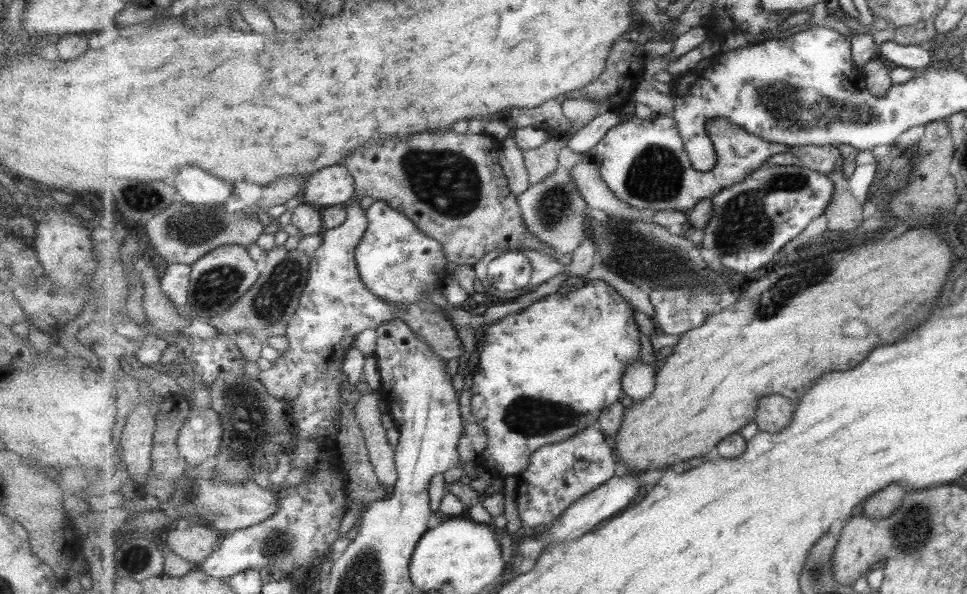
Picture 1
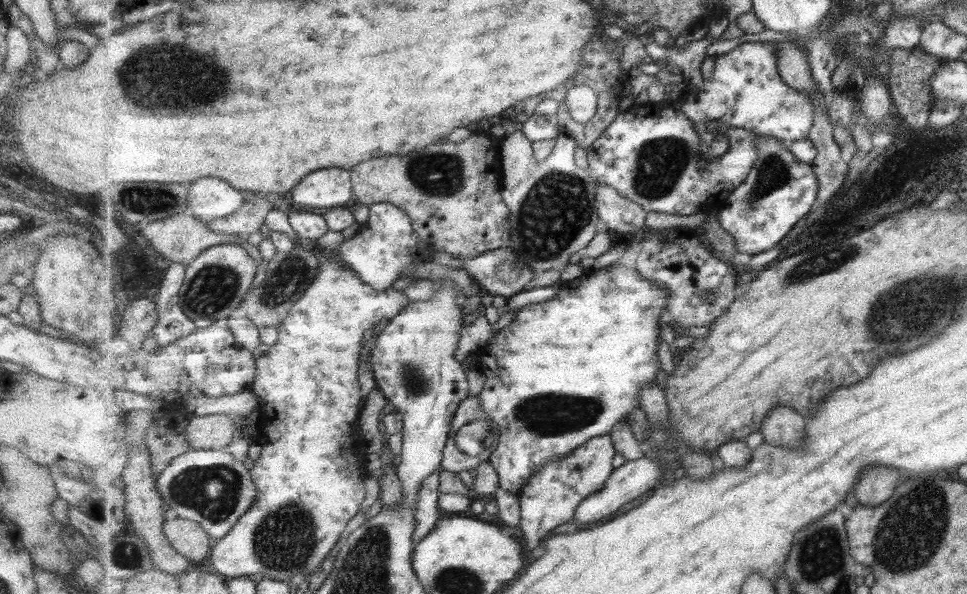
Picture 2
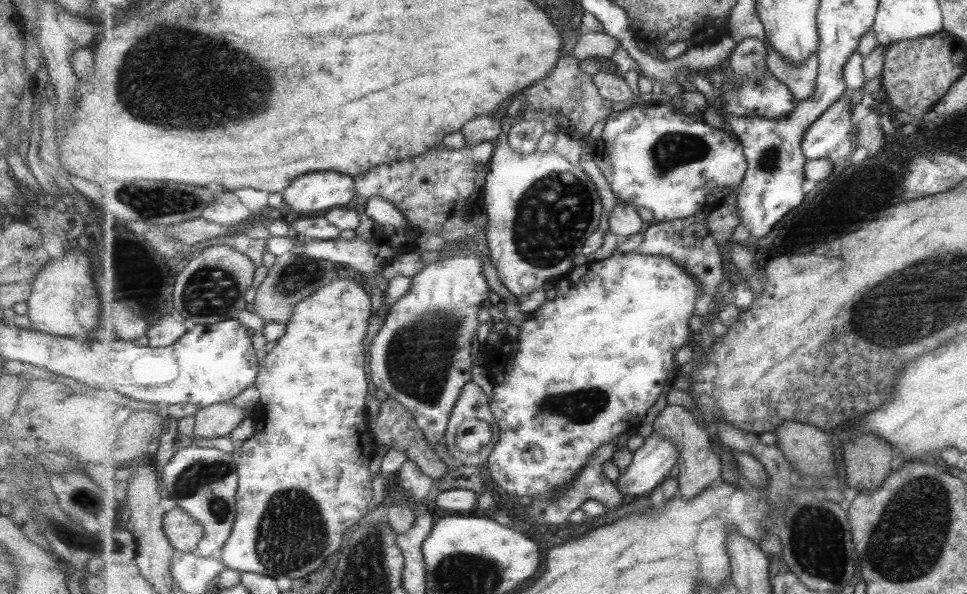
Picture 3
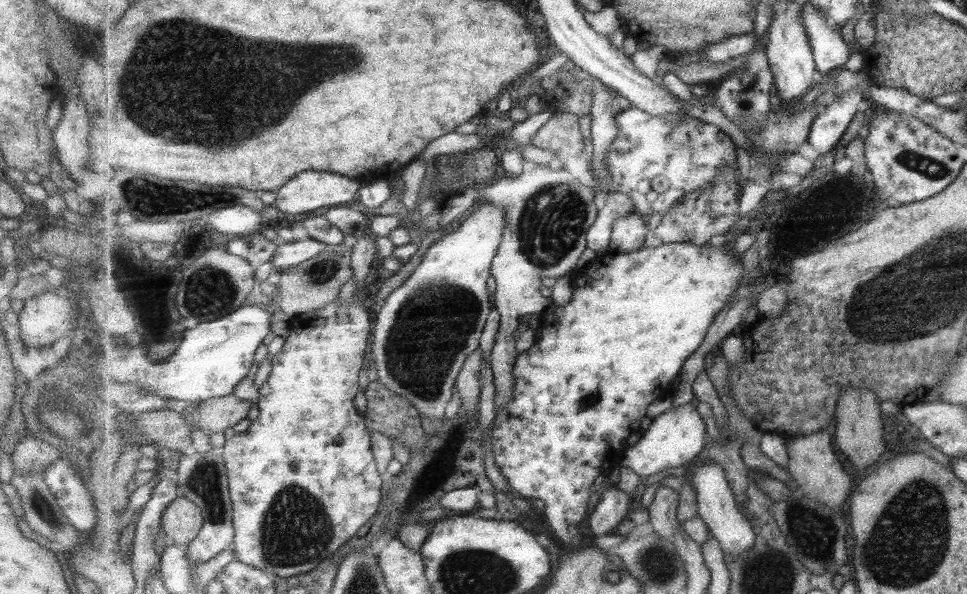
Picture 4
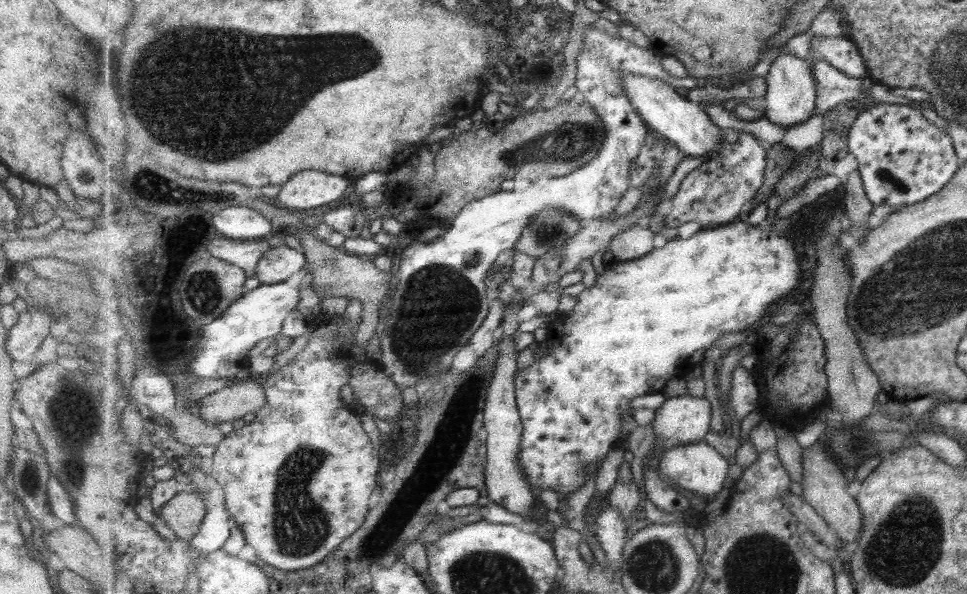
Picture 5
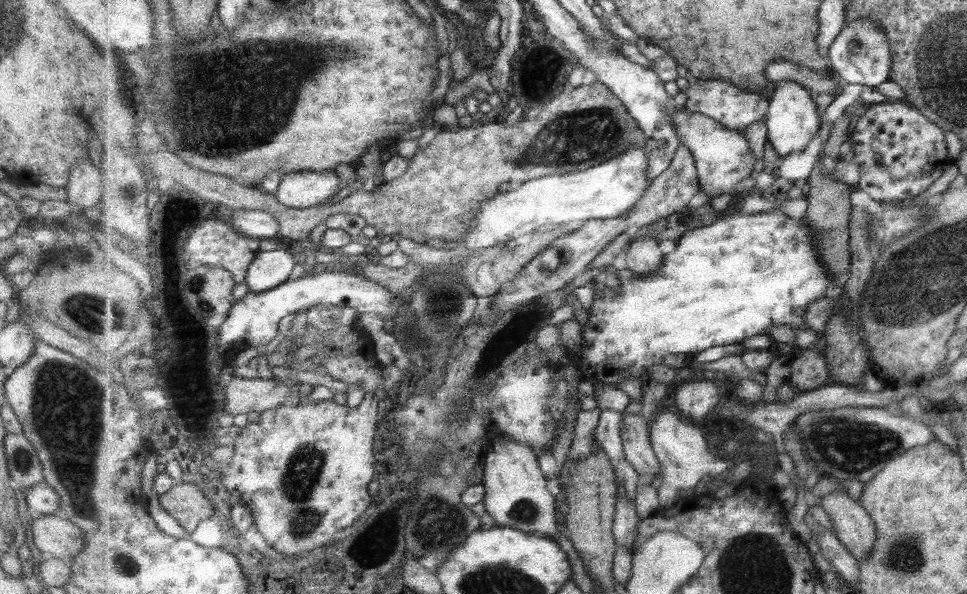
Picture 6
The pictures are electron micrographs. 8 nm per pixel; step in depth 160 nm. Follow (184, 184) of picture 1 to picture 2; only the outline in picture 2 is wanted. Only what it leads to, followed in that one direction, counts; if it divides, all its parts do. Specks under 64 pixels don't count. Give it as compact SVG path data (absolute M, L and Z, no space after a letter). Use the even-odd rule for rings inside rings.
M201 178L191 184L192 214L205 223L229 216L245 207L245 196L225 180L219 178Z

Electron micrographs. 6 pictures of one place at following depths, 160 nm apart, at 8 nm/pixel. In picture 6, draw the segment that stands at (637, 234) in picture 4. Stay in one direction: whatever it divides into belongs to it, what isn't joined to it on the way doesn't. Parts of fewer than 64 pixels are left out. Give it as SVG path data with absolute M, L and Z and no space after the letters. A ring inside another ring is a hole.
M639 236L626 250L626 265L637 277L647 277L663 267L666 257L654 238Z

